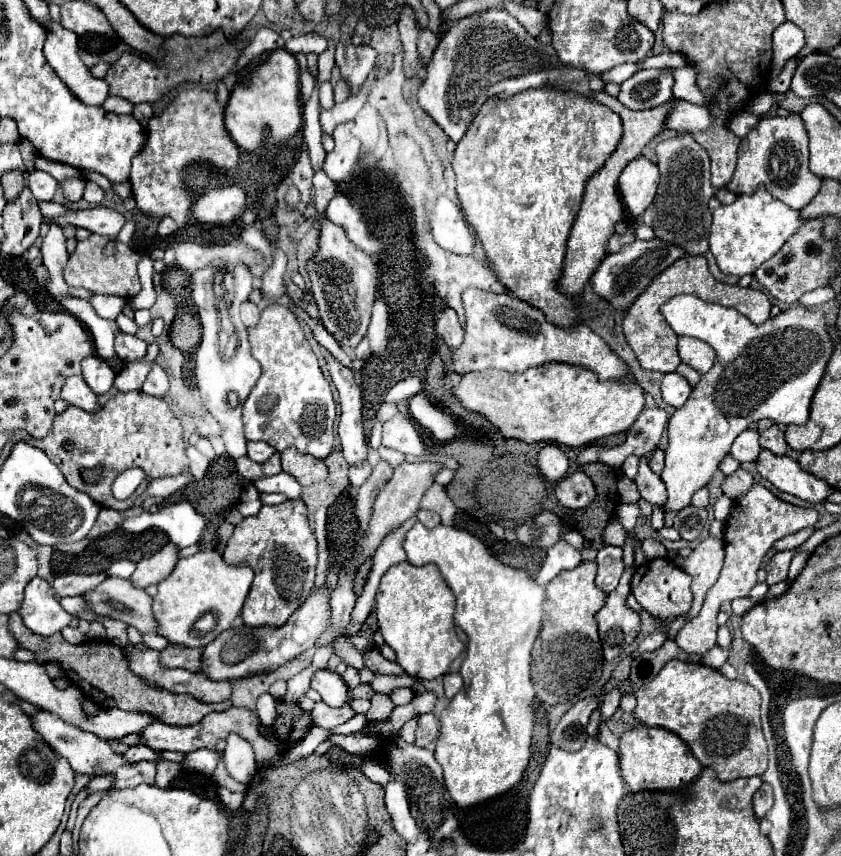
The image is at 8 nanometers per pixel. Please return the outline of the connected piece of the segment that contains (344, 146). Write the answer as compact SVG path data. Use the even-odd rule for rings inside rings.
M346 122L346 124L340 124L332 134L336 140L336 146L330 154L326 154L322 170L334 182L344 182L352 174L354 164L358 160L360 140L354 136L352 130L354 130L354 122Z

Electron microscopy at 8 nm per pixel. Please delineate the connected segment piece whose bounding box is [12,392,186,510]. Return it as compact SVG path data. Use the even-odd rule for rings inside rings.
M118 392L100 410L94 410L94 412L68 406L62 414L54 418L52 430L42 440L36 440L30 434L24 434L22 430L14 432L12 436L14 440L16 436L20 436L28 440L30 444L38 446L40 450L44 450L46 456L60 468L60 472L66 476L66 480L74 488L86 492L88 496L92 496L94 502L98 502L100 506L112 508L112 510L132 508L136 498L140 498L146 492L150 480L180 474L180 470L186 466L186 454L184 454L186 446L184 446L184 434L180 420L172 414L172 410L168 408L164 400L156 400L152 396L146 396L144 392L126 392L126 394ZM94 466L98 466L102 472L96 482L88 484L82 478L82 470L94 468ZM132 466L142 468L148 480L138 486L132 498L120 502L112 496L110 486L120 472Z

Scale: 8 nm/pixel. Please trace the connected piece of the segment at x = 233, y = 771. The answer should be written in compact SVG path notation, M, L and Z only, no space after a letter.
M230 734L226 738L226 750L224 750L224 766L226 772L238 780L248 784L256 772L256 760L252 746L240 738L238 734Z

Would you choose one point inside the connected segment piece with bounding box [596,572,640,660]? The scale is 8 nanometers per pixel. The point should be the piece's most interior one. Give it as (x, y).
(618, 624)

